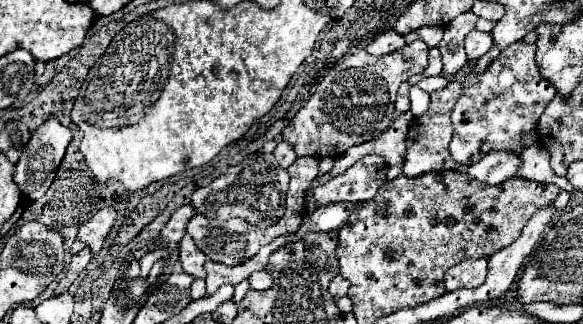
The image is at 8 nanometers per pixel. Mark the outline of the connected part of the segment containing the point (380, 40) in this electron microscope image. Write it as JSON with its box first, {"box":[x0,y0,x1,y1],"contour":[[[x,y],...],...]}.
{"box":[367,30,407,56],"contour":[[[389,30],[381,36],[377,36],[369,46],[367,46],[367,52],[373,54],[373,56],[383,56],[383,54],[391,54],[399,48],[403,48],[407,42],[403,36],[399,36],[395,30]]]}

